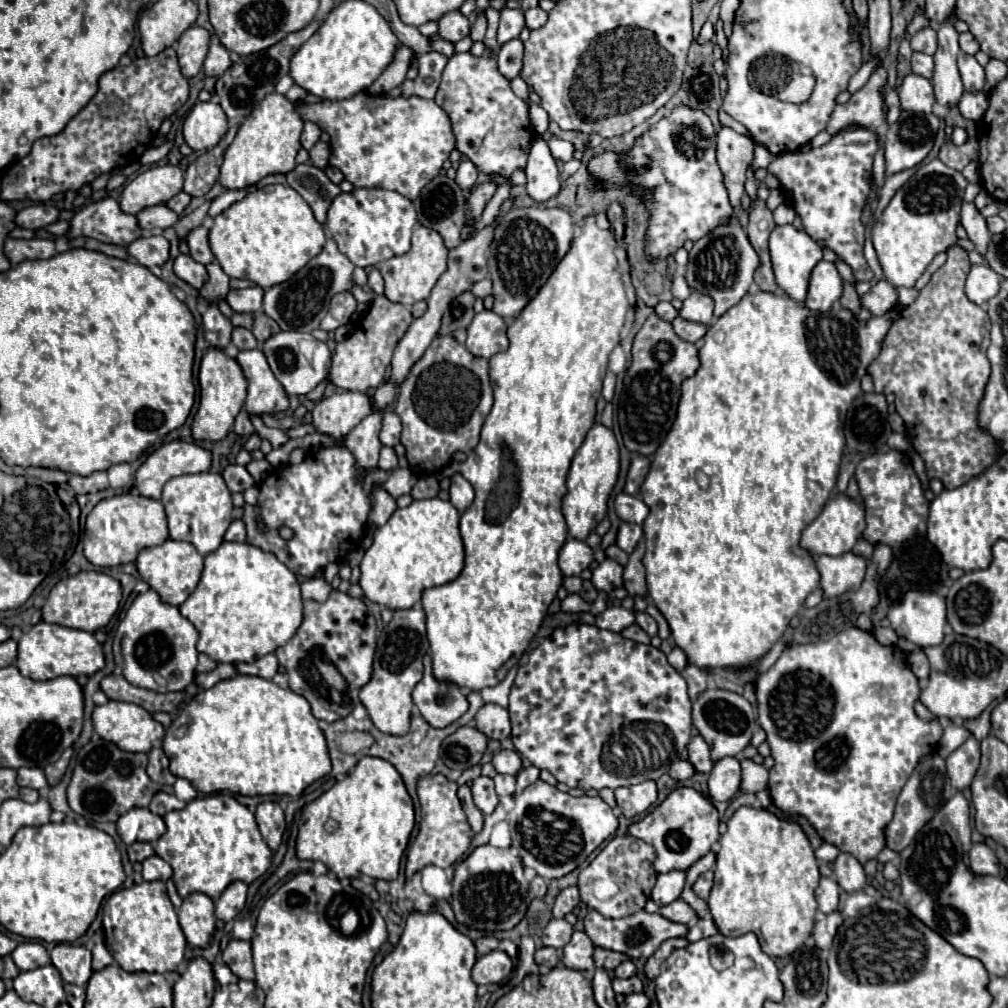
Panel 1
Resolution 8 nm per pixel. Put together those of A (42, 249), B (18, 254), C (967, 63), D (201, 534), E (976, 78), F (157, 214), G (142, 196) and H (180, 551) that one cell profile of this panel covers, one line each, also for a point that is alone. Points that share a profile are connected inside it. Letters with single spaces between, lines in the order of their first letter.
A B
C E
D
F
G
H

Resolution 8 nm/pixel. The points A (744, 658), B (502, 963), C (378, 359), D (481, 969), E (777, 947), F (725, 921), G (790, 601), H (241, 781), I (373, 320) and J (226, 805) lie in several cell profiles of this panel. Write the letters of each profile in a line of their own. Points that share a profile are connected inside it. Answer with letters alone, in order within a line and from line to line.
A G
B D
C I
E F
H
J

